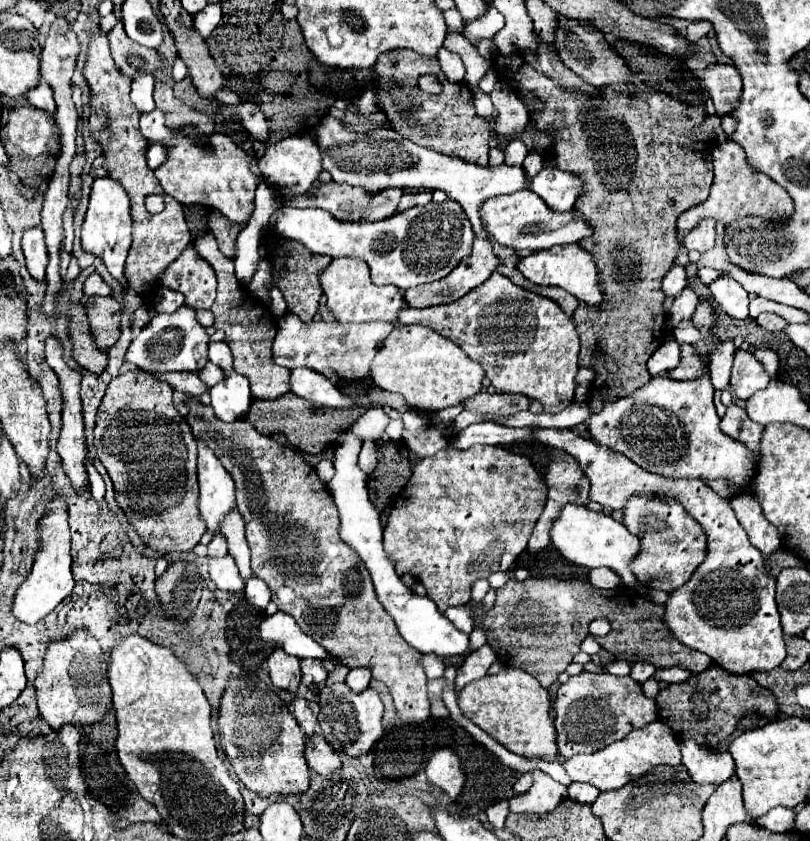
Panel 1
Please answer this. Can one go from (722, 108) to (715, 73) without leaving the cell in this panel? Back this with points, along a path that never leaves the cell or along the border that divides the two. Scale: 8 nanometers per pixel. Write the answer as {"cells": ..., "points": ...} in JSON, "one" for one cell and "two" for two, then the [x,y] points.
{"cells":"one","points":[[720,106]]}

